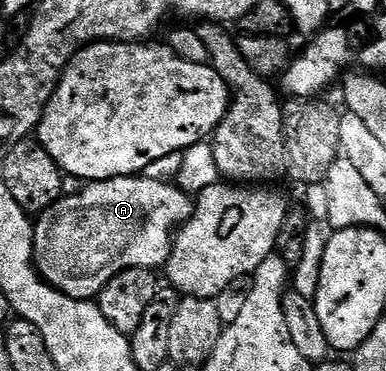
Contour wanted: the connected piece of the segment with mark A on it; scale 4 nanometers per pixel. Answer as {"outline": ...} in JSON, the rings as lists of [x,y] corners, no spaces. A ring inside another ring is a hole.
{"outline":[[[125,175],[119,179],[99,179],[75,195],[63,194],[51,207],[33,220],[34,266],[48,286],[63,291],[73,299],[93,300],[112,281],[114,275],[133,267],[165,268],[174,236],[192,210],[191,196],[179,191],[173,182]]]}

